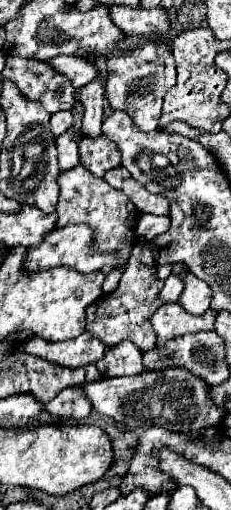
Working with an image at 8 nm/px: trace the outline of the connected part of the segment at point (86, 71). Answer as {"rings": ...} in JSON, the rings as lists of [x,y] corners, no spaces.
{"rings":[[[59,56],[59,58],[53,58],[49,64],[57,72],[65,74],[73,82],[73,86],[77,86],[77,88],[85,86],[87,82],[91,82],[91,80],[95,80],[99,76],[95,64],[91,64],[89,60],[83,60],[83,58],[65,58],[65,56]]]}

